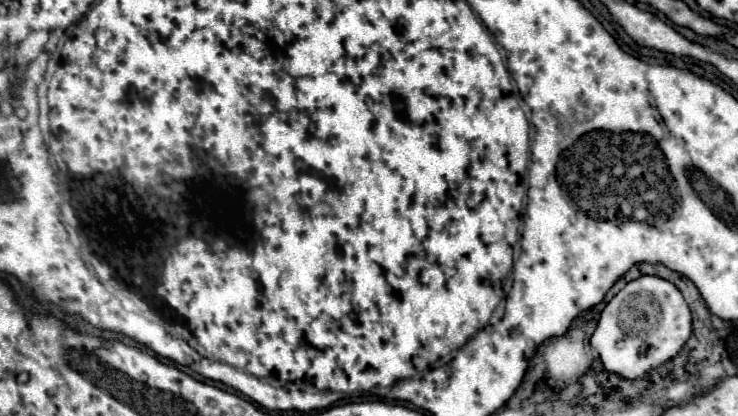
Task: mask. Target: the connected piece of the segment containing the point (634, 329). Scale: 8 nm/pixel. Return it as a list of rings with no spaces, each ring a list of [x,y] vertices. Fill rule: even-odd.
[[[642,275],[630,281],[602,311],[590,339],[604,367],[626,379],[644,377],[652,367],[674,357],[692,333],[692,315],[682,293],[666,279]]]

